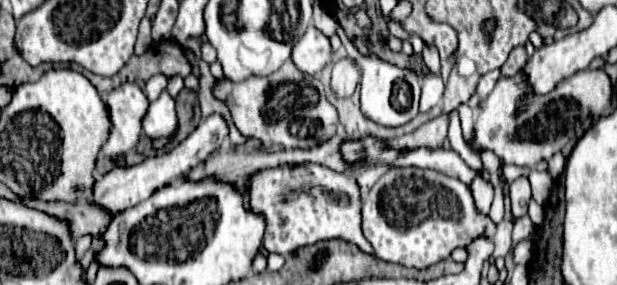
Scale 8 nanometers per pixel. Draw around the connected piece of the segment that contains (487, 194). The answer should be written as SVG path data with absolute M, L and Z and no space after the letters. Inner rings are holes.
M477 175L471 183L471 195L475 199L475 207L479 213L483 215L489 215L489 209L491 209L491 203L493 203L493 195L495 195L495 187L489 179Z

